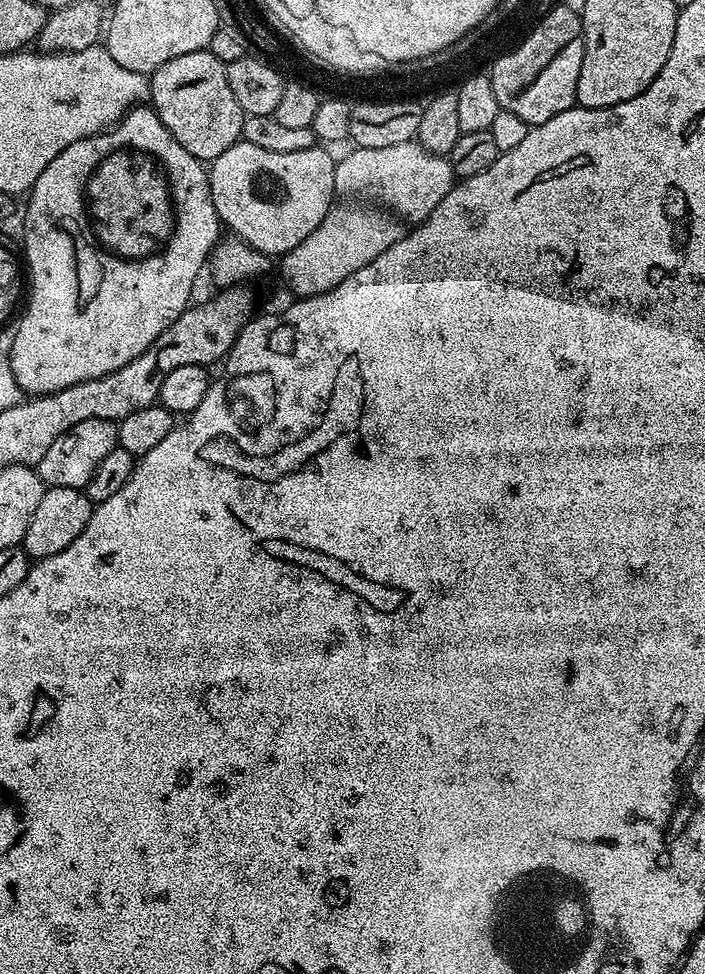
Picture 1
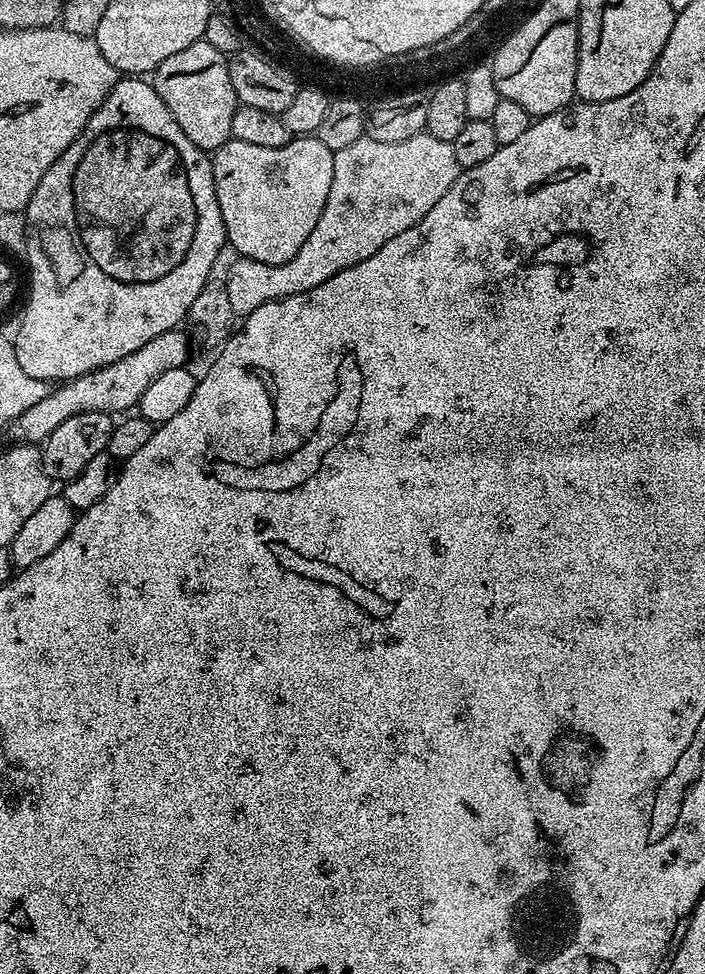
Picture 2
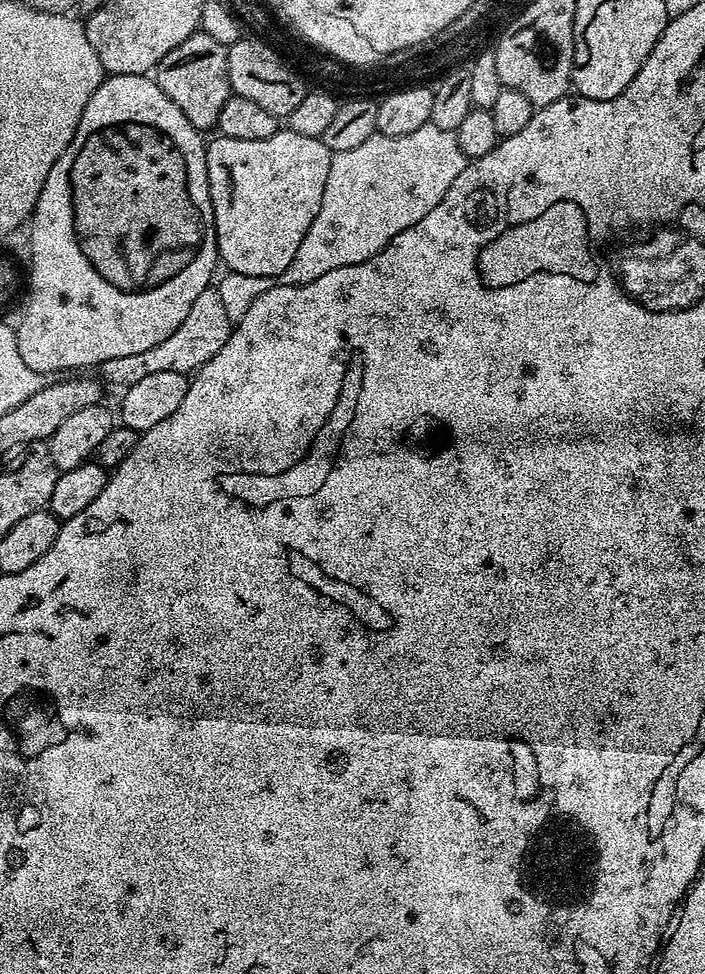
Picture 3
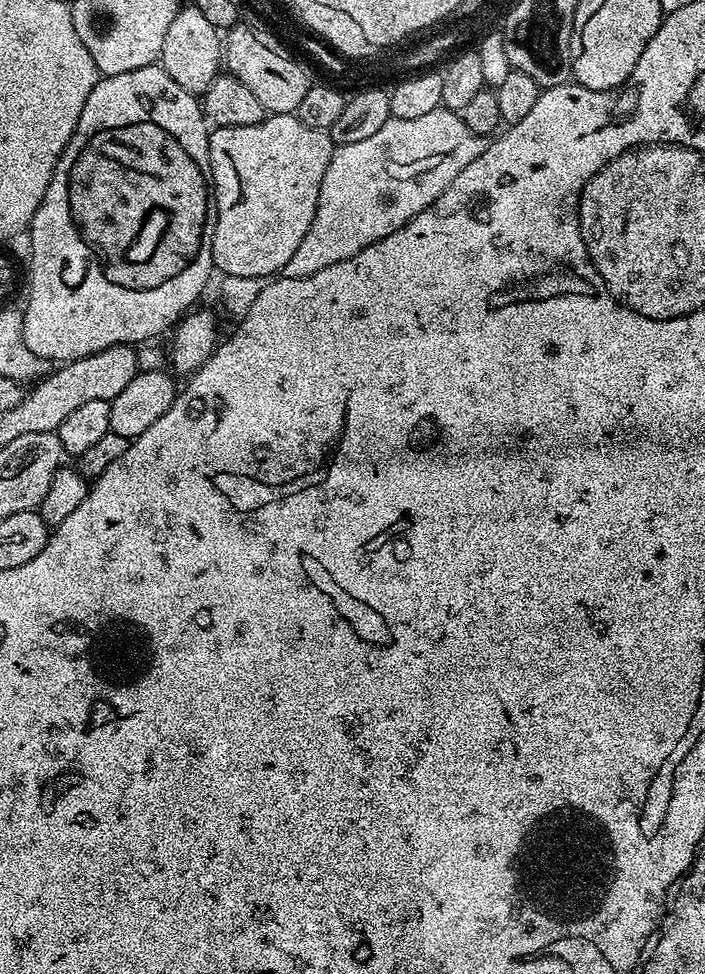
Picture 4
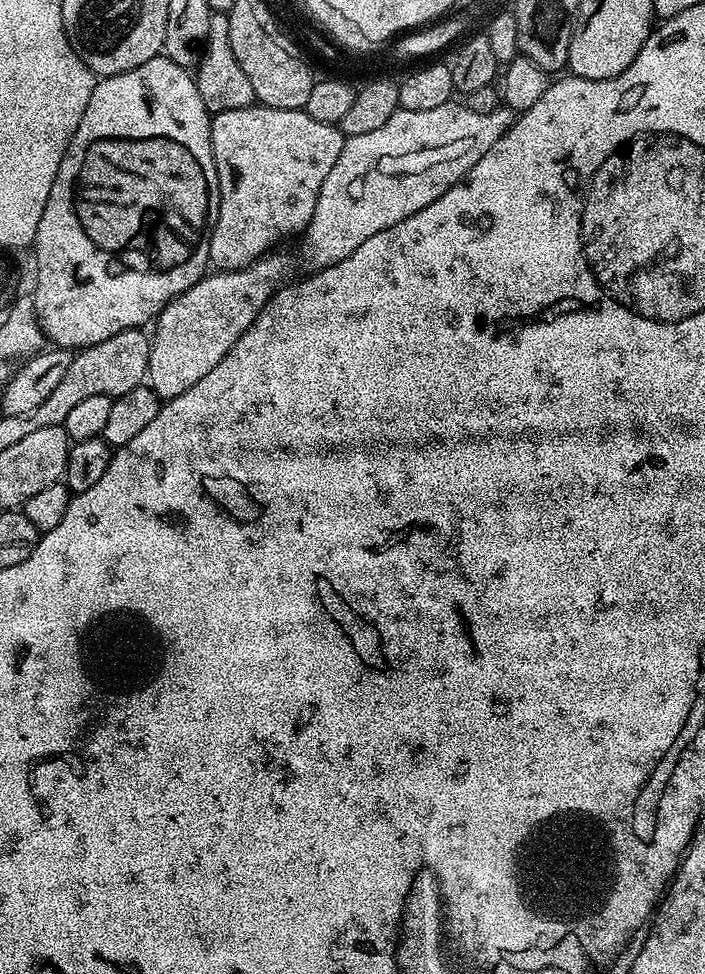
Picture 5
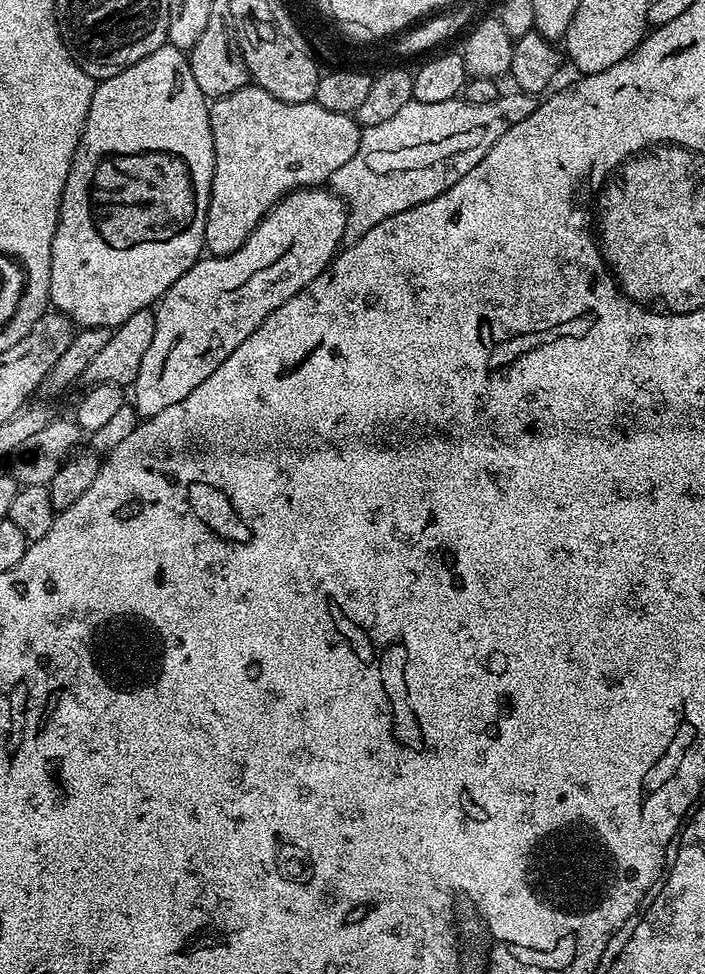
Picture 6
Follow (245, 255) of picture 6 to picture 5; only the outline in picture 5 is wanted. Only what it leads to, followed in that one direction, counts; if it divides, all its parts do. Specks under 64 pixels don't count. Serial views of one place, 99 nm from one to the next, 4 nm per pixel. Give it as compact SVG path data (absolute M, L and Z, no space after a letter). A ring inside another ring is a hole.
M273 250L263 256L259 256L254 263L245 268L235 268L233 272L223 270L213 271L206 274L190 290L178 294L163 308L154 321L156 336L151 337L152 349L150 350L150 362L148 363L147 383L160 397L161 401L167 402L178 398L186 390L194 386L194 382L202 382L222 358L246 334L246 330L258 318L268 300L271 299L278 285L285 279L288 272L288 260L280 253L280 250Z

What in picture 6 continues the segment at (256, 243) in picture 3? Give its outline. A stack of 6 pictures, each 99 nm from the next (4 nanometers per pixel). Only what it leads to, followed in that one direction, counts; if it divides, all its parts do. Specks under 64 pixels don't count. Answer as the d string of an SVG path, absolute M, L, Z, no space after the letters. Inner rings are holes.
M255 86L234 90L234 94L226 94L220 100L211 101L208 117L210 118L210 130L214 138L214 158L216 161L214 162L210 206L208 207L208 217L206 218L206 230L204 231L204 247L214 256L229 256L234 250L241 248L248 235L258 227L261 218L289 192L295 192L297 188L314 188L331 181L334 170L339 170L341 166L346 166L346 162L350 162L350 158L354 158L354 154L358 154L358 142L362 131L361 126L347 112L326 110L326 106L316 103L315 100L307 100L297 104L282 102L278 98L274 98L274 94L266 94L266 90Z

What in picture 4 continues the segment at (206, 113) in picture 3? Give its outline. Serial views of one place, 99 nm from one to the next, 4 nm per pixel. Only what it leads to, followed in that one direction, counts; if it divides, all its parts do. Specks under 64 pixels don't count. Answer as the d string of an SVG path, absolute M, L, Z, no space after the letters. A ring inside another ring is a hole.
M191 4L183 5L166 30L165 41L160 51L160 65L182 90L202 94L210 82L221 73L223 63L223 39L219 29L210 25L202 12Z

